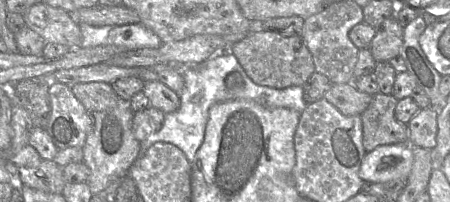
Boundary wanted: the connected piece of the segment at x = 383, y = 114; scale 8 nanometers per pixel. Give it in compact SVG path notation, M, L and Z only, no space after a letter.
M378 93L361 114L363 147L367 152L381 145L407 143L408 125L398 121L395 109L398 100L393 95Z

